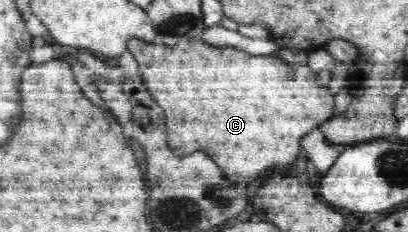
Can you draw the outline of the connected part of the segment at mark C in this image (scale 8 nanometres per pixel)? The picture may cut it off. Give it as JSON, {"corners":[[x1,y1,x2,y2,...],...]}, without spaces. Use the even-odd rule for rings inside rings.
{"corners":[[137,37,129,40,128,49,138,62,144,85,165,110,167,142,177,156,203,150,217,160,227,180,251,184,269,166,295,164,301,138,333,118,333,95,318,81,318,74,309,65,291,67,272,54,253,55,232,46,212,46,204,40,189,40,169,46,161,42,149,43]]}

